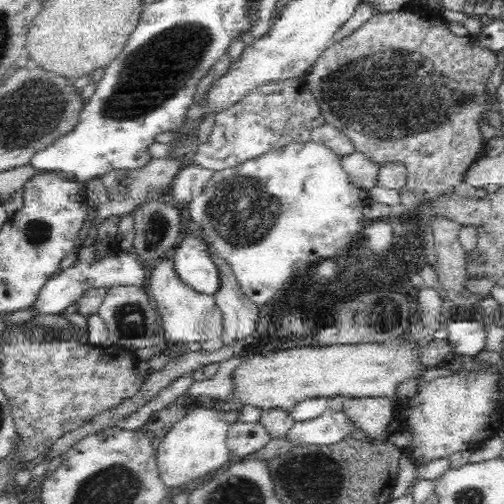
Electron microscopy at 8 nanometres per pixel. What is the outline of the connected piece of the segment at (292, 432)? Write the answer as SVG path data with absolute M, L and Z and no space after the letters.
M341 407L338 410L326 409L324 414L304 422L295 422L289 430L289 437L300 444L328 446L336 444L357 431L356 421L350 418Z

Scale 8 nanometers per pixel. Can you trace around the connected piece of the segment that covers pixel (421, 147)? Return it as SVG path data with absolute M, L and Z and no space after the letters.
M373 11L370 18L362 23L362 26L359 26L350 36L344 37L338 44L326 48L304 79L323 116L327 118L326 122L342 131L352 141L356 152L364 154L368 160L377 162L381 166L393 162L404 163L408 168L408 189L414 190L414 195L422 202L440 194L451 192L453 187L462 182L465 171L478 159L485 156L487 140L482 135L482 126L480 124L487 122L486 114L492 112L492 110L499 112L501 115L499 91L490 94L486 90L488 78L490 78L492 70L496 68L496 64L499 64L496 54L479 46L476 35L469 34L459 37L452 34L448 29L448 22L441 16L432 16L430 13L421 16L414 11L404 11L403 13Z

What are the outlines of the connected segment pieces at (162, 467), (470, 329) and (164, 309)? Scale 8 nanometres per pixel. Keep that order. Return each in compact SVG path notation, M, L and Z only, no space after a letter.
M205 403L194 410L182 413L176 421L160 438L155 451L156 476L162 485L169 491L171 488L186 486L206 474L218 472L231 461L230 453L226 449L225 436L228 423L220 419L217 409L211 409Z
M454 320L446 325L451 350L464 356L478 356L486 348L484 323L474 320Z
M173 258L162 261L151 274L147 291L154 303L154 308L162 318L164 338L172 344L190 344L190 342L206 342L221 338L223 333L223 313L219 310L215 297L200 294L185 285L172 267Z

